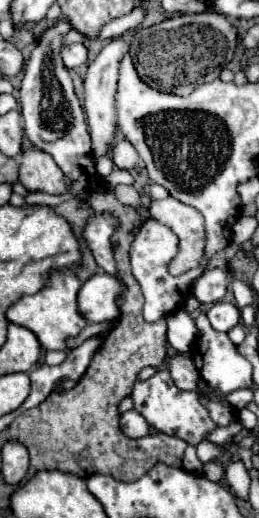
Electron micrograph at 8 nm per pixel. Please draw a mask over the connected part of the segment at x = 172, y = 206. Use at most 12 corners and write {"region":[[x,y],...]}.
{"region":[[176,198],[150,204],[150,218],[180,238],[172,274],[198,262],[204,218]]}

